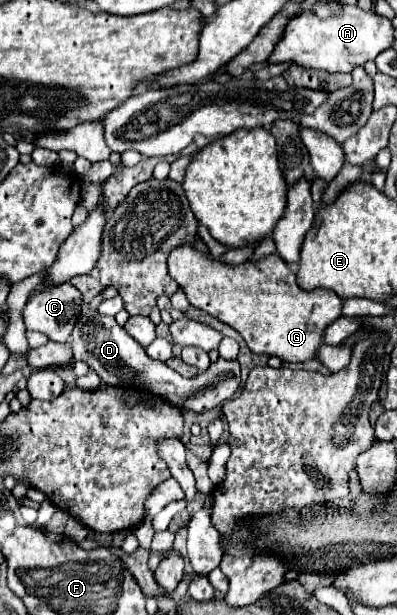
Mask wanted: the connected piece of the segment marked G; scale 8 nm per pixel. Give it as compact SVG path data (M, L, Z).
M189 245L175 247L169 255L169 273L187 293L193 307L207 311L241 333L253 353L277 355L289 363L303 363L317 355L323 345L325 327L341 317L343 299L329 291L305 291L297 285L295 273L275 253L259 261L245 261L237 267L213 263Z

